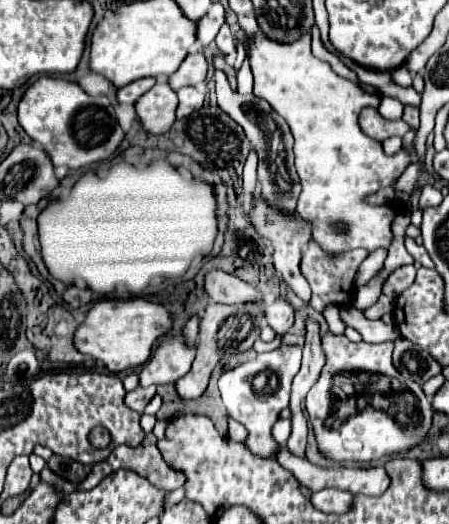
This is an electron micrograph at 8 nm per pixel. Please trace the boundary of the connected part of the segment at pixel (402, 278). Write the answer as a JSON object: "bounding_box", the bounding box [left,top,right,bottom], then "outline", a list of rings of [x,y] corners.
{"bounding_box":[383,265,417,297],"outline":[[[405,265],[405,267],[395,269],[389,275],[389,279],[387,279],[385,287],[383,287],[383,293],[389,295],[389,297],[397,297],[401,291],[405,291],[415,281],[415,273],[417,271],[415,271],[413,265]]]}

